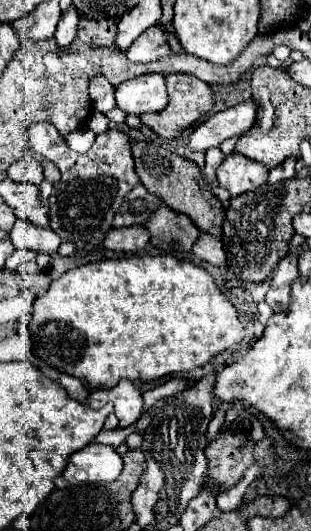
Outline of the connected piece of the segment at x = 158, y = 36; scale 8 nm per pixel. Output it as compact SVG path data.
M160 26L148 28L136 42L132 42L132 46L126 52L130 62L154 62L168 54L170 46L166 44L166 36Z

